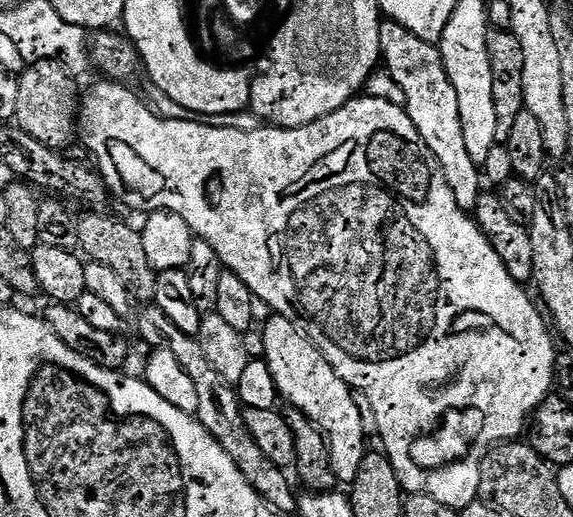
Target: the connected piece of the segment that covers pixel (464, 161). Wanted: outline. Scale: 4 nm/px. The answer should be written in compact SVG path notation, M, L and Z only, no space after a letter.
M392 20L382 21L379 44L381 62L389 69L394 84L401 89L401 94L405 97L403 109L415 124L421 137L421 145L439 167L440 177L441 174L445 177L442 178L444 185L449 186L458 207L465 212L472 211L482 193L483 178L471 156L467 156L467 144L463 141L455 88L441 63L440 49L434 43L419 40L407 28Z

